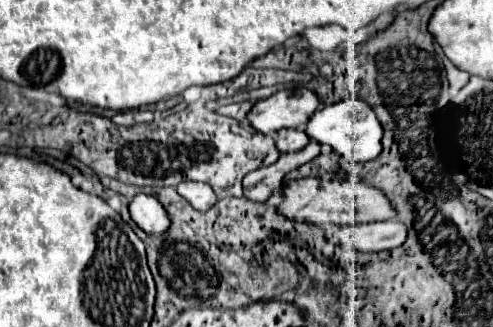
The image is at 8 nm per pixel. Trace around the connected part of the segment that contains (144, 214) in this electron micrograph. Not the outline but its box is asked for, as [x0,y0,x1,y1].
[128,194,170,234]

